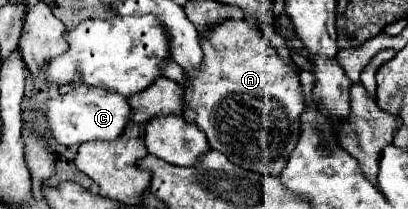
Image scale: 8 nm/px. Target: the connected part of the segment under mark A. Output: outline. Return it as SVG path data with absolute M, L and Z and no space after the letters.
M226 19L212 27L212 31L200 35L204 59L194 71L194 75L186 73L184 83L184 117L186 121L194 121L208 137L212 149L224 153L232 163L258 171L262 175L280 175L282 167L300 135L298 115L302 113L302 95L300 95L300 79L278 55L276 49L262 37L260 31L252 29L244 21Z

